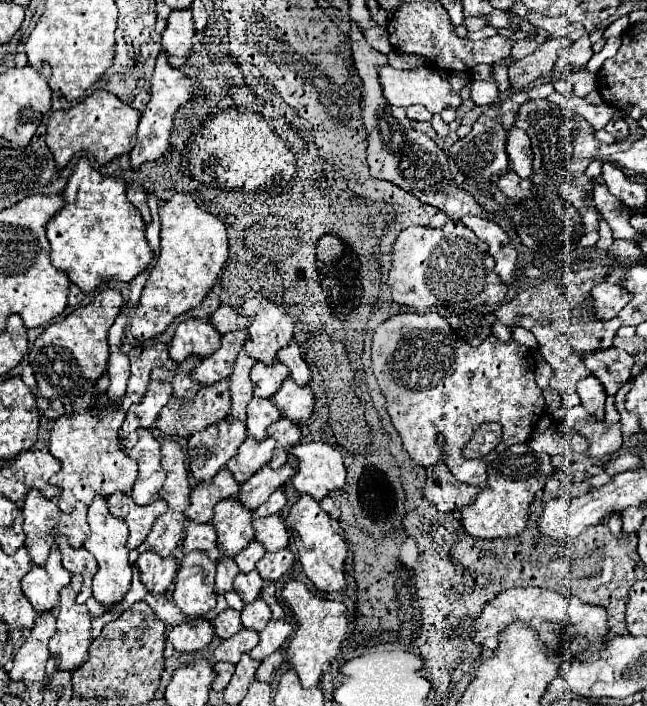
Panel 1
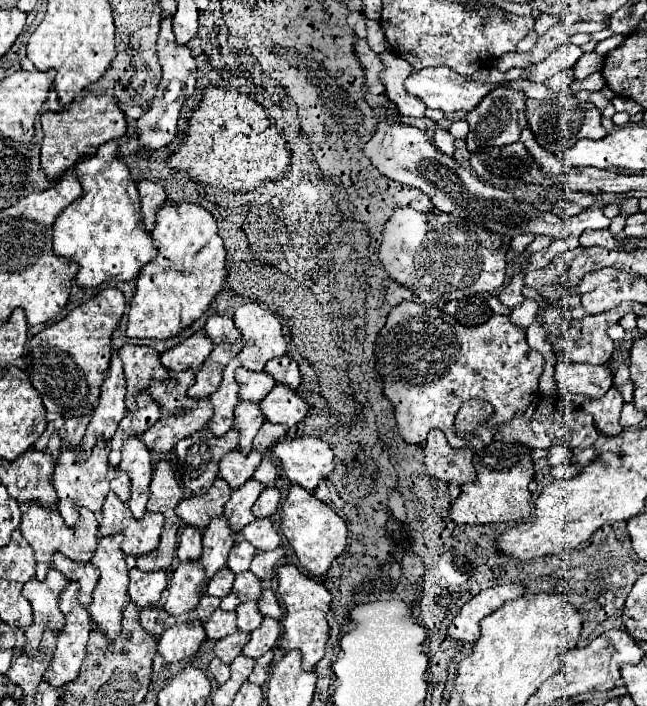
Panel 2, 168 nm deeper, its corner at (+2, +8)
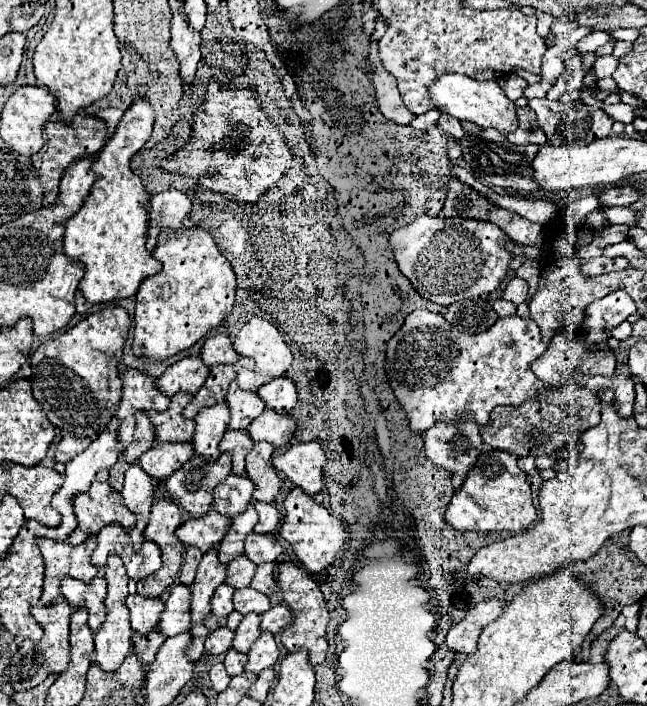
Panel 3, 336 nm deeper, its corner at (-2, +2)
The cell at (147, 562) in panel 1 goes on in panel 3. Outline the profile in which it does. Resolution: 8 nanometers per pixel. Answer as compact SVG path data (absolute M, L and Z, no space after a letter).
M129 594L127 608L131 612L133 630L139 634L145 634L145 632L157 628L159 616L163 612L163 600L161 598L147 598L147 596L139 596L139 594Z

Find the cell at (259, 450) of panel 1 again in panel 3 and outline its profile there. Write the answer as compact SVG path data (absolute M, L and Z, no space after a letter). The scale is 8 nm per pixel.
M229 474L223 482L217 484L217 488L213 492L213 496L215 496L213 504L219 512L223 512L225 516L231 518L247 508L247 504L251 502L253 490L255 490L255 484L251 478Z

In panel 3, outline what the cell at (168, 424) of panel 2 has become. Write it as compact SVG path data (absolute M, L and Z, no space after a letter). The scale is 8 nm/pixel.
M157 442L139 458L139 466L153 478L169 478L171 472L183 466L193 454L195 454L193 442L179 444Z

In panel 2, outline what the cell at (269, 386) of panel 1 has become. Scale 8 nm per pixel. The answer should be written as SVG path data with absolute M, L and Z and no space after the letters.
M243 368L235 370L235 380L239 384L239 400L245 402L261 402L275 386L275 380L267 372L249 372Z

